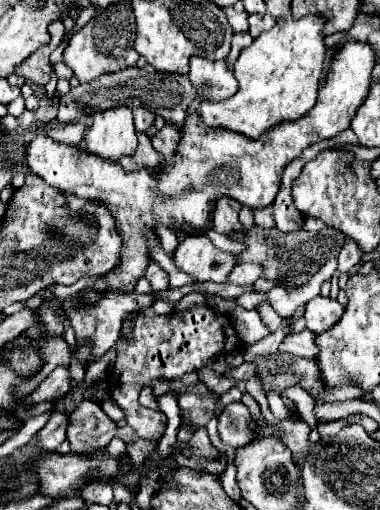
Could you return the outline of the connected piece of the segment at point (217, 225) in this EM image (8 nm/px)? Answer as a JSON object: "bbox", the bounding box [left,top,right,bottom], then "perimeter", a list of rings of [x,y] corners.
{"bbox":[212,199,246,235],"perimeter":[[[220,199],[216,201],[216,211],[214,211],[214,219],[212,219],[212,229],[216,233],[222,235],[232,235],[232,231],[240,231],[244,233],[246,229],[242,227],[242,223],[238,221],[238,211],[240,211],[240,203],[232,201],[232,199]]]}

